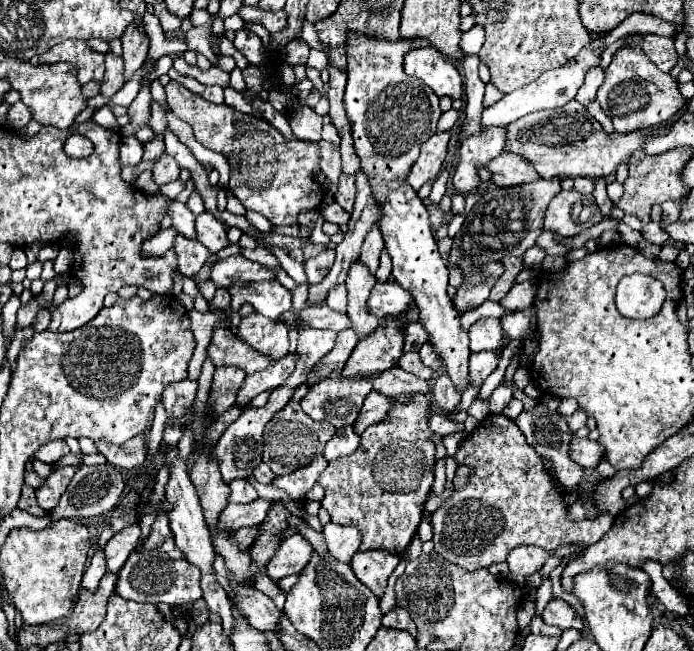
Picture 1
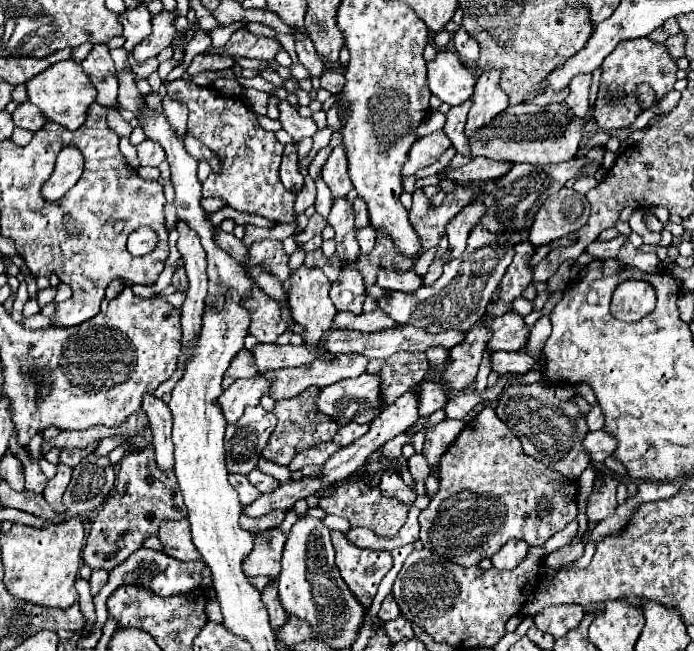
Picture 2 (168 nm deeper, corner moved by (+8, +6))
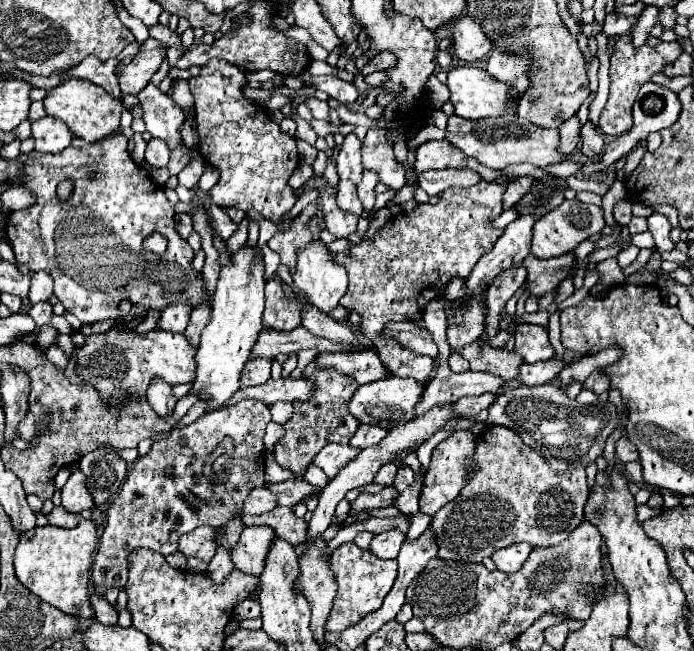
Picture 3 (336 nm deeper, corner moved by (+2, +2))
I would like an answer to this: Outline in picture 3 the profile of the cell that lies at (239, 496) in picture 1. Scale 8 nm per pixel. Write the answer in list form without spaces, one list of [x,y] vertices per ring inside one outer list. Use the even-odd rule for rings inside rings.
[[[266,487],[254,489],[244,501],[244,513],[250,513],[250,515],[262,515],[266,511],[272,511],[274,507],[276,507],[276,497]]]

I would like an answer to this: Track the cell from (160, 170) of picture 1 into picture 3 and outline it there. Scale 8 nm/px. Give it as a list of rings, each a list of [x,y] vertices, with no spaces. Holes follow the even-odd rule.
[[[152,139],[146,147],[146,163],[154,165],[154,167],[166,167],[168,159],[170,159],[168,145],[164,145],[164,141],[160,141],[160,139]]]

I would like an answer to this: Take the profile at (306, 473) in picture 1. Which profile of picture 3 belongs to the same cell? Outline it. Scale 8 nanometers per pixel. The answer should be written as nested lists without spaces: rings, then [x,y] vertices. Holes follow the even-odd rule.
[[[328,443],[314,459],[314,465],[320,467],[330,479],[336,477],[336,473],[356,457],[360,449],[350,447],[350,445],[338,445],[338,443]]]

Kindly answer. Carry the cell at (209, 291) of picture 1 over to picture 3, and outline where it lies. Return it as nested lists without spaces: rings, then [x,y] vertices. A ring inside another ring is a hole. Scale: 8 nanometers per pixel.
[[[374,349],[360,351],[360,353],[320,353],[316,363],[320,367],[334,367],[340,369],[340,373],[354,377],[360,385],[388,379],[390,373],[386,371],[384,363],[380,361],[378,353]]]

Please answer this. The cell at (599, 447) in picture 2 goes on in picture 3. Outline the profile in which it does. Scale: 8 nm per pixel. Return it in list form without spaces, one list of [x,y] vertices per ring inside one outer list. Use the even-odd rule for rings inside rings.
[[[620,437],[616,443],[616,459],[622,463],[630,463],[630,461],[638,461],[638,453],[636,447],[632,445],[632,441],[628,441],[628,437]]]

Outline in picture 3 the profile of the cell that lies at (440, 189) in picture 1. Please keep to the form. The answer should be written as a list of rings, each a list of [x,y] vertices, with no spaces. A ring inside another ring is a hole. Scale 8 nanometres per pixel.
[[[508,179],[502,183],[480,181],[472,187],[452,187],[442,193],[436,205],[416,205],[410,213],[392,215],[372,239],[352,247],[352,257],[342,257],[340,263],[348,269],[350,285],[340,305],[354,309],[360,317],[362,335],[374,345],[386,369],[398,377],[414,377],[426,381],[434,367],[434,359],[404,349],[398,341],[384,335],[386,323],[392,321],[422,321],[422,311],[434,299],[444,297],[446,285],[456,279],[468,279],[476,259],[480,259],[504,229],[496,229],[492,221],[500,217],[502,195]]]

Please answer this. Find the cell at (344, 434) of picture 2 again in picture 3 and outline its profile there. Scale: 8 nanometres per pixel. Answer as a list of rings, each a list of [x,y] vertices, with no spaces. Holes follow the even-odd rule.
[[[360,425],[358,431],[356,431],[356,435],[352,437],[350,445],[352,445],[352,447],[358,447],[358,449],[364,449],[364,447],[376,445],[376,443],[382,441],[386,435],[388,435],[388,431],[376,427],[376,425]]]

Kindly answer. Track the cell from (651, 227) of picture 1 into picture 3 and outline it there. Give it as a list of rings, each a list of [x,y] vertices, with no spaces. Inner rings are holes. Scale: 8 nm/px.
[[[650,215],[648,217],[648,231],[654,235],[654,241],[656,241],[656,247],[660,251],[672,251],[674,249],[674,243],[670,241],[670,221],[664,217],[664,215]]]

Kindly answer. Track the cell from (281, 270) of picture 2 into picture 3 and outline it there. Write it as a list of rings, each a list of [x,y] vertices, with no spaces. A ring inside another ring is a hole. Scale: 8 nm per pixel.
[[[316,203],[306,205],[300,211],[298,219],[290,225],[288,231],[278,231],[268,241],[268,247],[280,255],[284,265],[290,267],[290,273],[294,273],[294,269],[296,269],[296,253],[298,253],[298,249],[312,241],[310,221],[312,221],[312,217],[316,217],[316,213],[318,213],[318,205]]]

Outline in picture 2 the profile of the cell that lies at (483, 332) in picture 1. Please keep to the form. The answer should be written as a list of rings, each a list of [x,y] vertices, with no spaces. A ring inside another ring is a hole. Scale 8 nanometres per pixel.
[[[514,311],[504,313],[502,317],[490,317],[486,329],[490,329],[490,339],[486,343],[486,349],[490,351],[518,351],[530,335],[524,319]]]

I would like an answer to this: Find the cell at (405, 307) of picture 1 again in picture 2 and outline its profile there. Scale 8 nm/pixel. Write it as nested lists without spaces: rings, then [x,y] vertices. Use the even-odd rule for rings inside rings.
[[[474,227],[464,253],[444,265],[444,273],[434,285],[422,285],[412,293],[386,291],[386,295],[378,299],[378,309],[382,309],[396,323],[410,323],[416,327],[436,323],[444,329],[468,331],[486,313],[486,305],[492,299],[506,267],[512,263],[512,257],[512,243],[500,241],[498,235],[490,233],[486,227]]]

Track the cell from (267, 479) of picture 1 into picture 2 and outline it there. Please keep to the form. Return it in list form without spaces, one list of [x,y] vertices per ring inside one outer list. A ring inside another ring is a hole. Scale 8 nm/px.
[[[258,467],[248,473],[248,481],[250,481],[260,493],[270,493],[270,491],[274,491],[274,489],[278,487],[278,481],[276,481],[274,477],[262,473]]]

